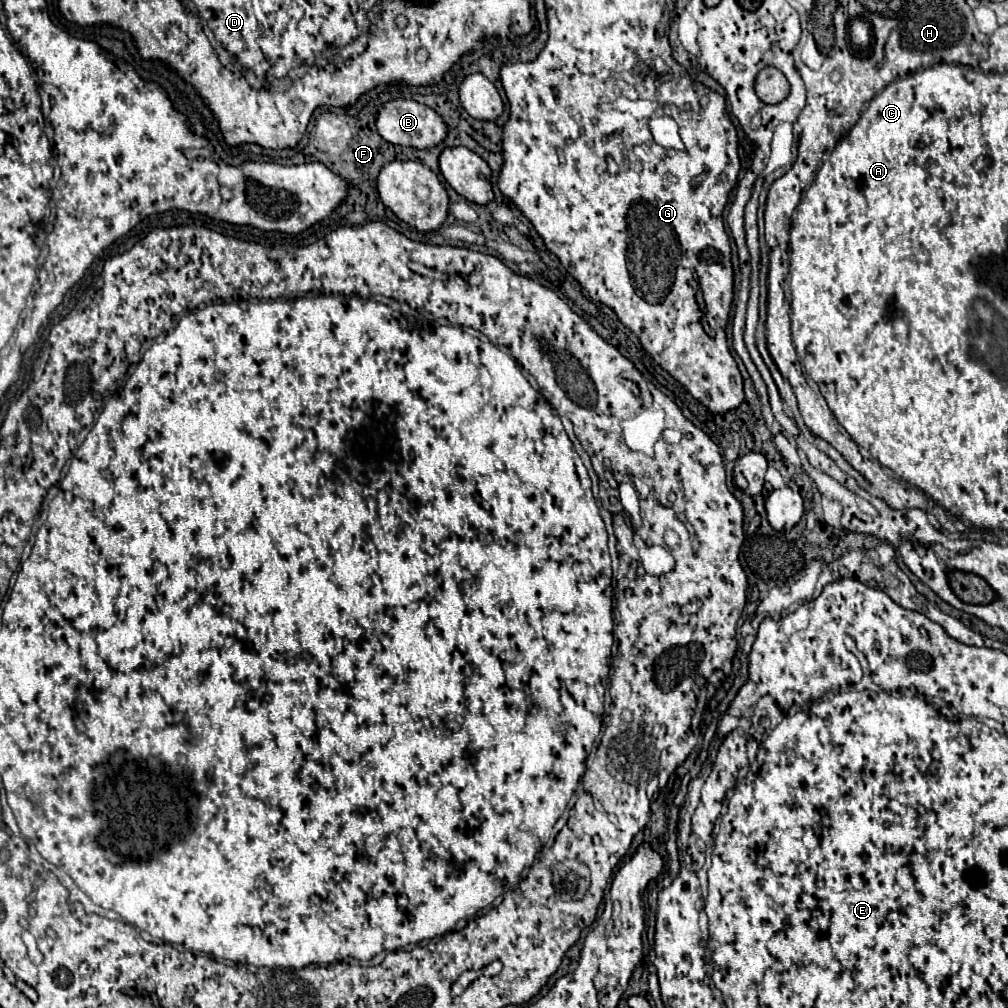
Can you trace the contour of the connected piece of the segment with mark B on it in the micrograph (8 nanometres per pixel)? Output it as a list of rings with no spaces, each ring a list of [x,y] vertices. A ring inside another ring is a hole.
[[[392,100],[392,102],[388,102],[380,110],[380,114],[376,118],[376,126],[378,126],[380,136],[386,142],[398,144],[398,146],[412,146],[418,150],[434,148],[434,146],[442,144],[448,136],[448,126],[442,120],[442,116],[436,114],[432,108],[428,108],[420,102],[414,102],[414,100]]]

